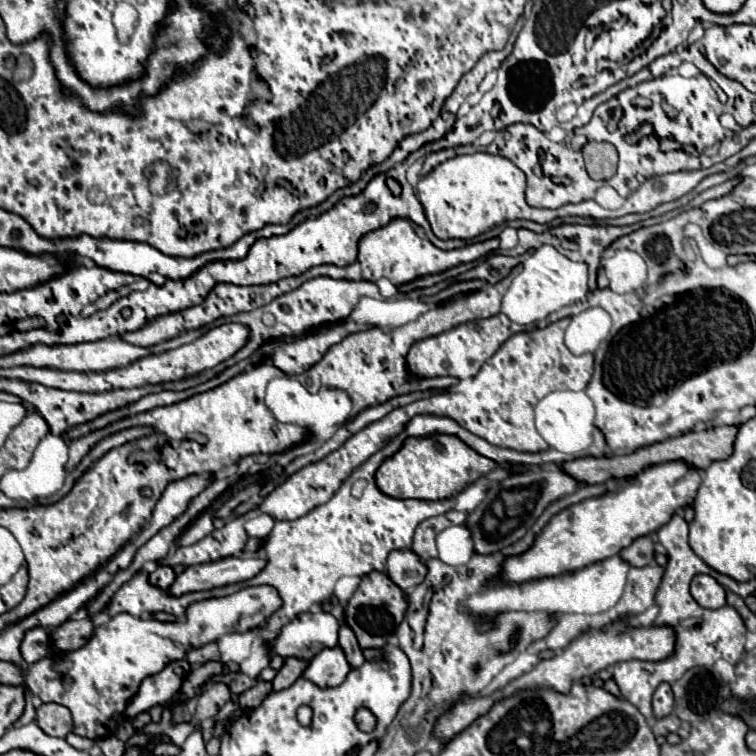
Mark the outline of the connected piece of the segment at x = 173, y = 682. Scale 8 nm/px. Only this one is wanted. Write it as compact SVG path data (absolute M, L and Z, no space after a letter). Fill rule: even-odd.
M176 660L176 662L170 662L162 672L142 680L138 692L126 704L126 710L124 710L126 718L134 720L136 714L146 712L156 704L164 704L172 700L172 692L180 688L188 672L190 672L188 660Z

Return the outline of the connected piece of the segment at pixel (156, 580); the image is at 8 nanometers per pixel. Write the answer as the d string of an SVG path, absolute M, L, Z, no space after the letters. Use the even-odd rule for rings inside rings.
M158 566L158 568L148 576L148 582L150 582L152 586L158 586L158 588L166 590L166 588L170 588L170 584L172 584L174 578L176 578L176 576L174 576L172 568L168 568L168 566Z

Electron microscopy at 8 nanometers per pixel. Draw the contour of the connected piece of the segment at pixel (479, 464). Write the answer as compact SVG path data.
M438 436L438 438L408 438L404 446L376 472L378 488L392 498L420 498L420 500L442 500L452 498L468 484L476 482L480 476L500 468L492 464L492 460L484 460L484 456L476 456L472 448L468 448L456 436Z

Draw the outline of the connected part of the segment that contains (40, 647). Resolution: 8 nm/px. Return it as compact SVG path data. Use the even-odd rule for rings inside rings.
M32 628L26 632L20 654L28 664L34 664L36 660L42 660L44 656L50 654L50 636L44 628Z

